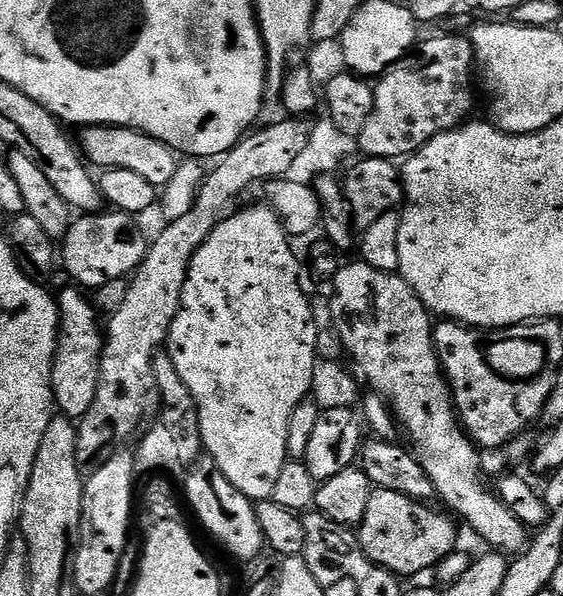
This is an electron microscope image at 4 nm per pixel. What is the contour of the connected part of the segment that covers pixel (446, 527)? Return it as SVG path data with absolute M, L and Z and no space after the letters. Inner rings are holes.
M374 490L371 501L367 501L367 517L363 517L359 528L361 551L372 563L386 567L398 577L417 575L420 571L432 572L437 563L443 561L443 557L447 557L458 546L458 524L448 514L445 515L432 511L424 502L403 497L403 493Z

